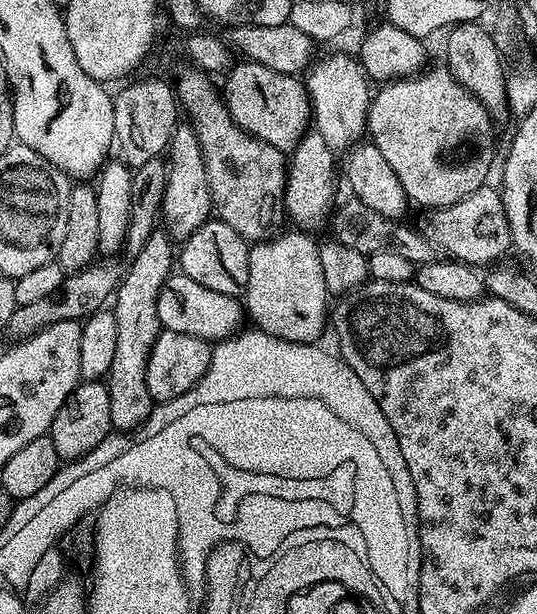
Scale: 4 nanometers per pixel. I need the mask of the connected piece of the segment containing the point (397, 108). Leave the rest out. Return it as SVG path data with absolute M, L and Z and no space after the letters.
M424 68L409 76L386 82L374 90L371 106L367 112L367 133L370 140L385 155L389 167L393 167L393 175L401 183L408 198L419 207L439 209L442 205L452 205L465 195L477 191L486 183L486 172L493 160L491 140L495 131L491 127L493 118L473 94L457 81L451 70Z

